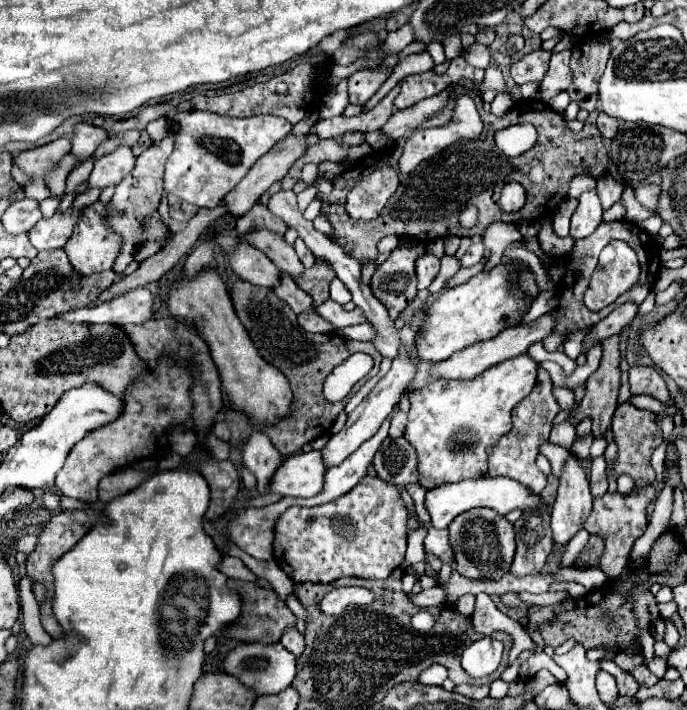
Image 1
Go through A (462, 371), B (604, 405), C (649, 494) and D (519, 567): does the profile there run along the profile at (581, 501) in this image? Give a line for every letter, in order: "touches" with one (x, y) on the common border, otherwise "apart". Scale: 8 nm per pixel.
A: apart
B: apart
C: touches (590, 513)
D: touches (551, 529)

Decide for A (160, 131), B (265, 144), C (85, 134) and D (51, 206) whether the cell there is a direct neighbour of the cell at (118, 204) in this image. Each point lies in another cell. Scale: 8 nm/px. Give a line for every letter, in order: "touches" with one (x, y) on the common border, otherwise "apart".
A: touches (162, 137)
B: touches (167, 160)
C: apart
D: apart

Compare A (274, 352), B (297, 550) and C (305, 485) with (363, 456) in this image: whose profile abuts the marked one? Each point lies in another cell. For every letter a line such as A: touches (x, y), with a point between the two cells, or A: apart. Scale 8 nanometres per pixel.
A: apart
B: touches (340, 495)
C: touches (322, 485)

